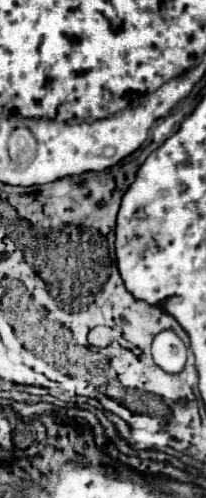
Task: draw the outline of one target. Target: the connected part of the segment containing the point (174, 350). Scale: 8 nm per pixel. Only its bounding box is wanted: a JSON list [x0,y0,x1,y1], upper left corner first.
[153,332,187,372]

